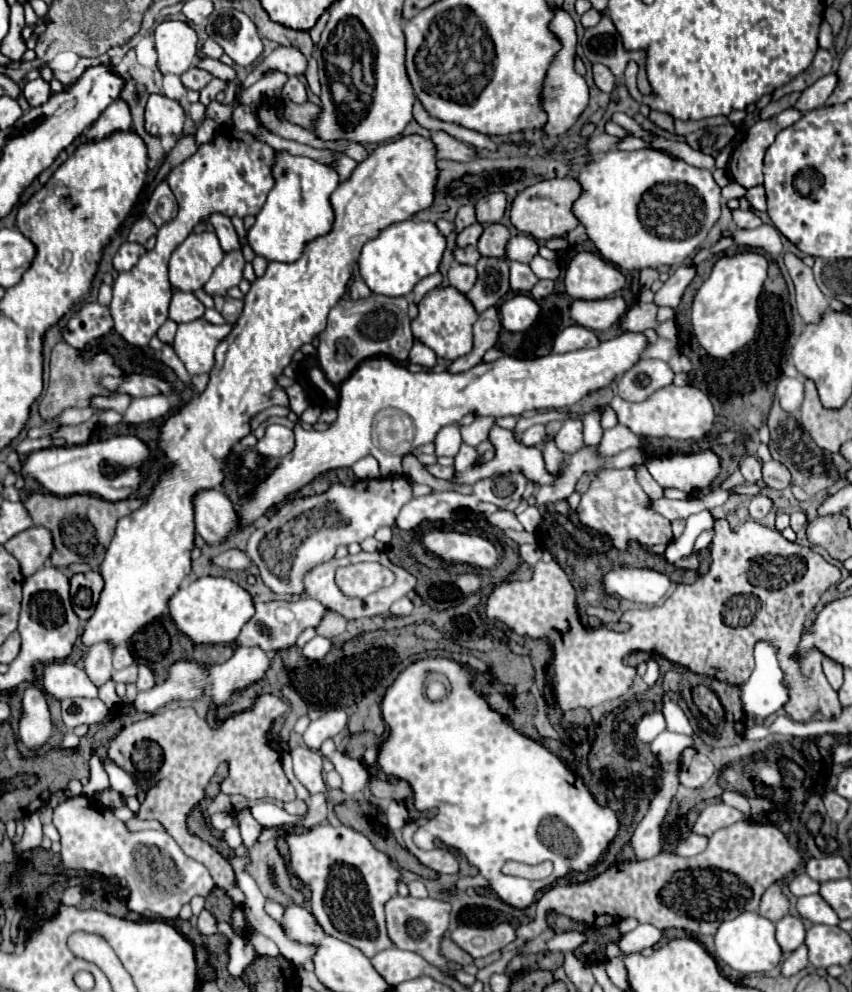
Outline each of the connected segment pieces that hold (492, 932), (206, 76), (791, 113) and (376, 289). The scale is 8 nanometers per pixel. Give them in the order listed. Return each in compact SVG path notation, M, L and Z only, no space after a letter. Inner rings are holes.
M508 923L498 924L496 928L459 924L450 936L472 958L484 958L516 940L516 934L510 930Z
M190 68L182 74L182 84L186 86L186 90L202 90L210 80L212 80L212 74L200 68Z
M788 108L770 120L756 122L738 144L728 164L728 174L732 180L744 188L754 188L762 184L762 160L768 146L774 142L776 134L798 122L804 114L796 108Z
M404 220L388 226L362 248L358 258L360 274L374 294L382 296L408 296L412 288L426 276L436 274L442 254L446 250L446 238L432 222Z

